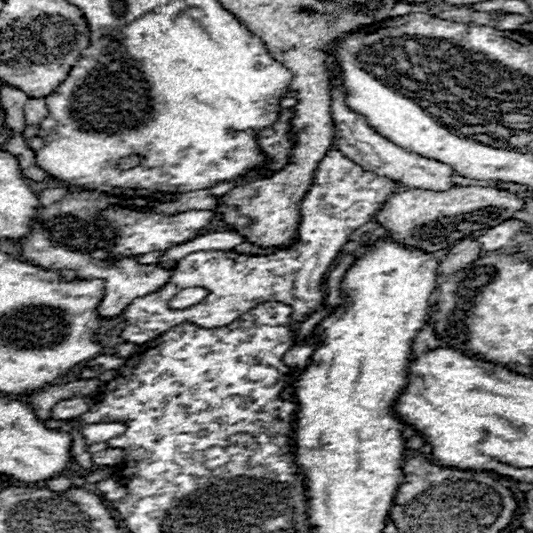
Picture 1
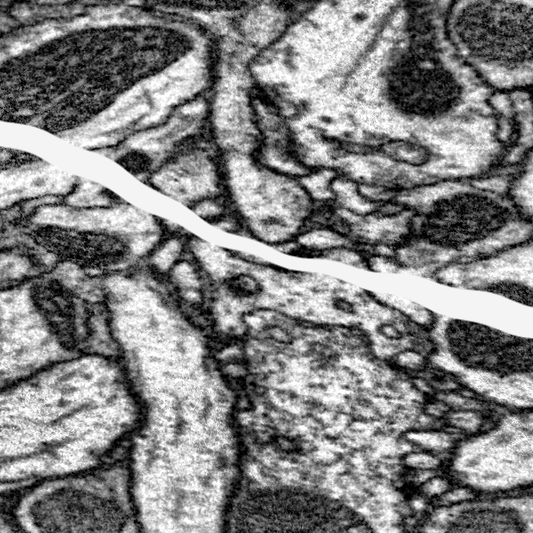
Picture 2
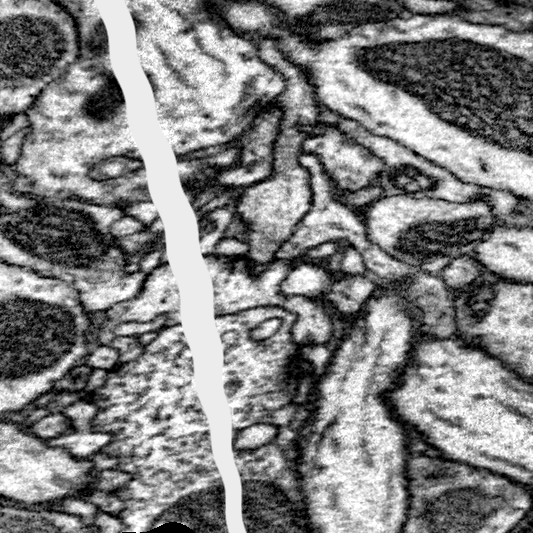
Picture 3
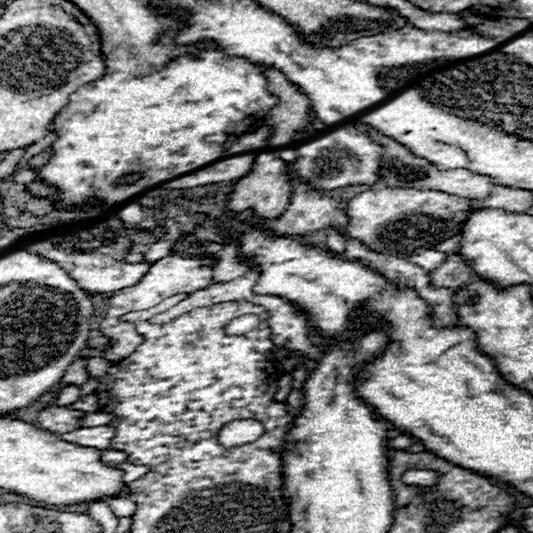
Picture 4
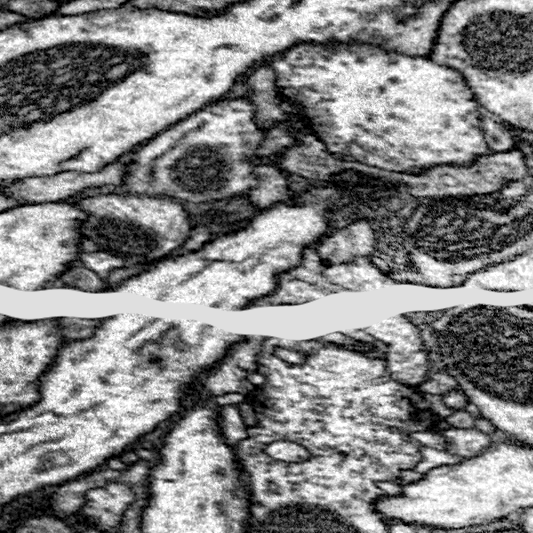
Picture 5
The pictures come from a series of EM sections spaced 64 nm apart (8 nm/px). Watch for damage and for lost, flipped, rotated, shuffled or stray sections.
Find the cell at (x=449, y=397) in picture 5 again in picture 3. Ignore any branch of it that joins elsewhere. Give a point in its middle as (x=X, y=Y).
(x=75, y=380)

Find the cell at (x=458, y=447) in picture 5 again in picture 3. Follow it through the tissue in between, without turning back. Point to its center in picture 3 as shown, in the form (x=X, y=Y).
(x=52, y=426)

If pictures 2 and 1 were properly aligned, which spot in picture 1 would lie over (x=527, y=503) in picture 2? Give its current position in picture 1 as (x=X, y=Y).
(x=4, y=501)

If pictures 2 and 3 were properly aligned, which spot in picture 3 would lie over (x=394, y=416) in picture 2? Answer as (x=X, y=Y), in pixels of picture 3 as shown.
(x=124, y=413)

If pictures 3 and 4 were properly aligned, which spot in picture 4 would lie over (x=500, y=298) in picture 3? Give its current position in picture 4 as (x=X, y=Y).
(x=493, y=292)

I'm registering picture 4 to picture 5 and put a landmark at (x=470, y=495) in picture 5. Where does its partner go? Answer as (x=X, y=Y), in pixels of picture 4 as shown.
(x=58, y=478)

